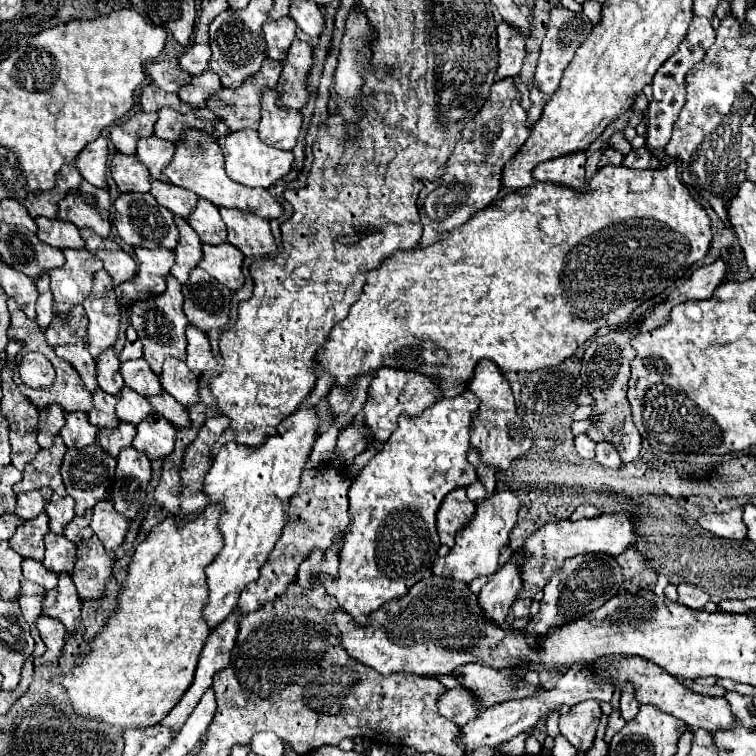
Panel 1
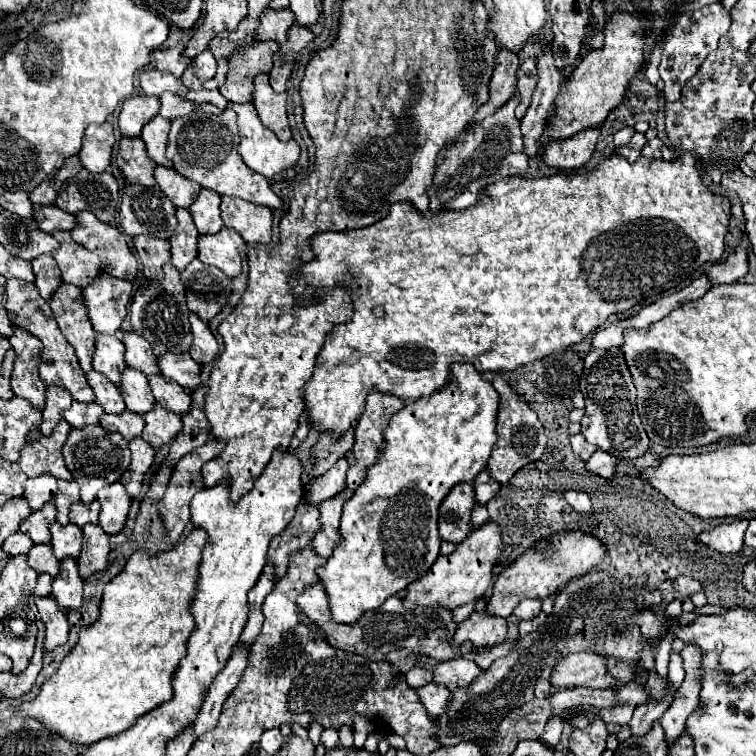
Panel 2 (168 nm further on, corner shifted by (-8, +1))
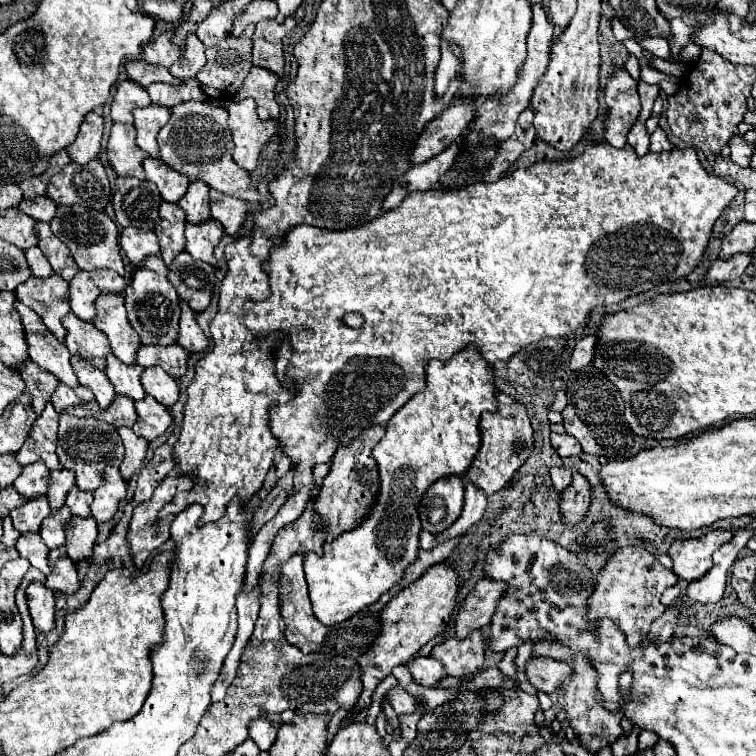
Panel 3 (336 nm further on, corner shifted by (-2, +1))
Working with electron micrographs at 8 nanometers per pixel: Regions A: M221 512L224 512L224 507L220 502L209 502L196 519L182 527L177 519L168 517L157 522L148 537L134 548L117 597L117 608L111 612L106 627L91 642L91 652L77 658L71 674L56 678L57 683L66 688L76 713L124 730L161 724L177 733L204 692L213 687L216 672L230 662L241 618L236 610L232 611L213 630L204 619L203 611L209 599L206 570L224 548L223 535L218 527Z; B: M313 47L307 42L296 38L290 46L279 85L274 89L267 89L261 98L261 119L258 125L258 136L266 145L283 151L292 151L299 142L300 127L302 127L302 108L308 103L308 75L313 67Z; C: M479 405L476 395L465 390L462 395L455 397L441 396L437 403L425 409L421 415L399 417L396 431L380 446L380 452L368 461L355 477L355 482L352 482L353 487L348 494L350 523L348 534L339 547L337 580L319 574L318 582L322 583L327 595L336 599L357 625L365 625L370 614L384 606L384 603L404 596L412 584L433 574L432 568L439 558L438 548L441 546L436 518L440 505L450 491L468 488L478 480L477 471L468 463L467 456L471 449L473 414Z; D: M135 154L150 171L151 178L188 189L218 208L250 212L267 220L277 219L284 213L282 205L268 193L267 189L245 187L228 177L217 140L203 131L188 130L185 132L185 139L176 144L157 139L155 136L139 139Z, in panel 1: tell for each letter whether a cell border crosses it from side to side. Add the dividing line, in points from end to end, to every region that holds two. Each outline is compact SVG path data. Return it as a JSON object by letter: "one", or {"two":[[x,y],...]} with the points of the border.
{"A":{"two":[[211,630],[196,661],[192,682],[179,701],[163,717],[161,723]]},"B":{"two":[[276,88],[280,95],[278,101],[283,106],[300,111]]},"C":"one","D":{"two":[[175,144],[173,156],[163,169],[169,181]]}}

